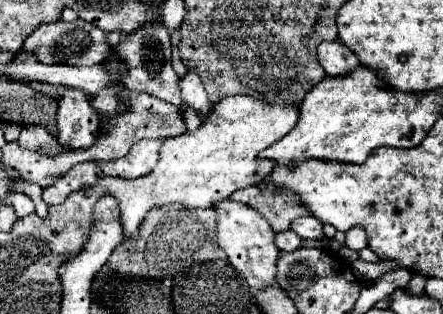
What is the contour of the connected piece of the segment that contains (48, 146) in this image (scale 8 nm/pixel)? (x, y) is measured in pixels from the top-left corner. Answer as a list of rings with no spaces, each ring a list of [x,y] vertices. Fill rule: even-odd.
[[[25,126],[19,136],[19,146],[27,148],[27,150],[37,150],[43,156],[57,156],[61,152],[57,138],[51,136],[41,126]]]

